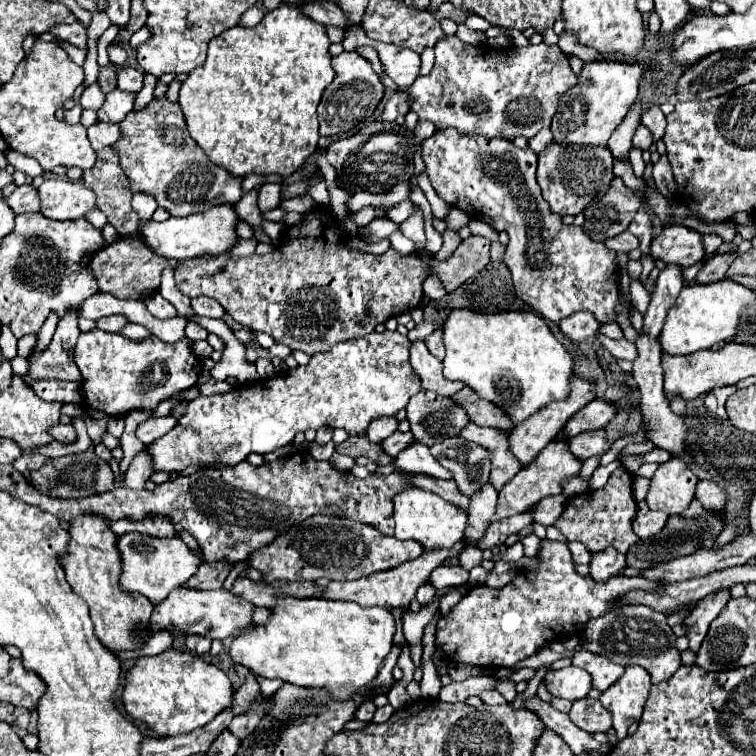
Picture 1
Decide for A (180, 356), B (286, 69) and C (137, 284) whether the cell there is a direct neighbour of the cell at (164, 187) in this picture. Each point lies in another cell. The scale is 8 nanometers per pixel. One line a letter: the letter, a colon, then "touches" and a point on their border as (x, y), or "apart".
A: apart
B: touches (201, 148)
C: apart

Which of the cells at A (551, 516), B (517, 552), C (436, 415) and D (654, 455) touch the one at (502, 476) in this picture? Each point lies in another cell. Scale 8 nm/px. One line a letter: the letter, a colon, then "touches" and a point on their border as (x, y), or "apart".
A: apart
B: apart
C: touches (463, 427)
D: apart

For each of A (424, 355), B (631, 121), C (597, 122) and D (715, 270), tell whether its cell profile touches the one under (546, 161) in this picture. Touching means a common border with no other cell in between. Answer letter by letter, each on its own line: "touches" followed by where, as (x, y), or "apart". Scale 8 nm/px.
A: apart
B: touches (610, 151)
C: touches (579, 143)
D: apart

